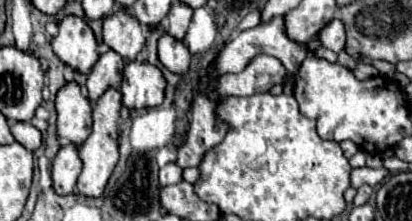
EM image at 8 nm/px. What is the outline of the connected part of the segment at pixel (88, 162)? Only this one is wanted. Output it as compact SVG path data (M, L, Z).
M109 89L105 95L93 105L93 129L83 147L79 149L79 157L83 161L83 171L77 181L79 195L85 197L101 197L105 191L105 185L119 161L119 149L117 149L117 121L121 113L121 93L119 89Z

